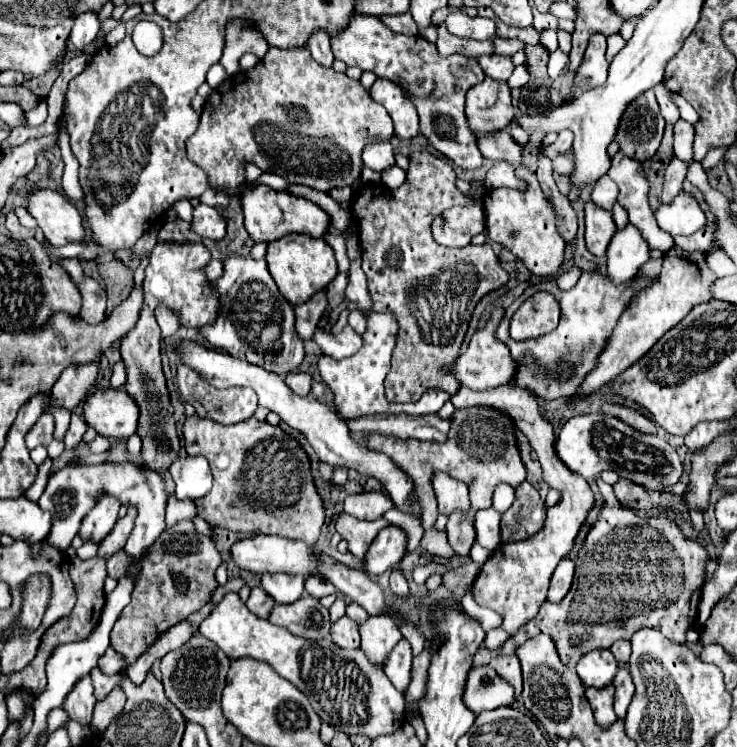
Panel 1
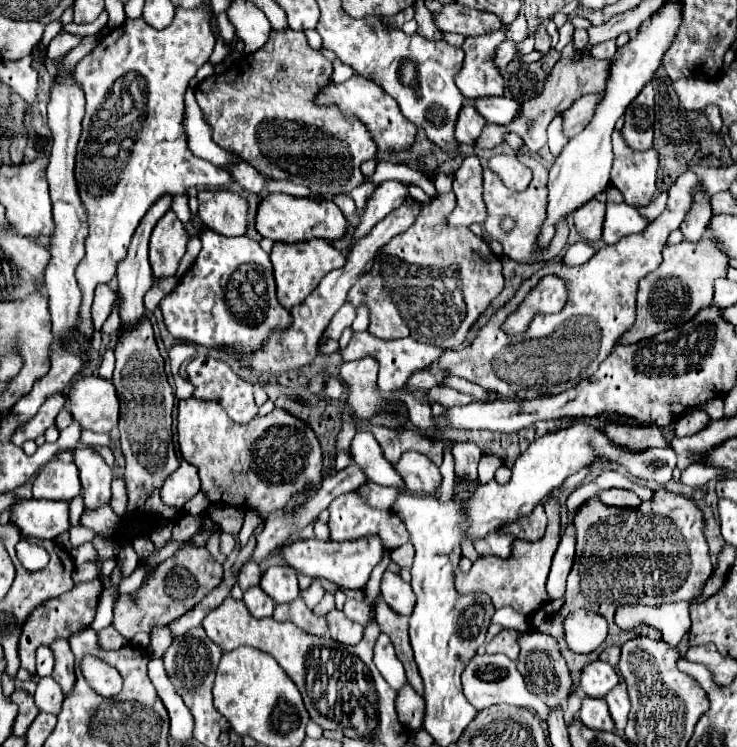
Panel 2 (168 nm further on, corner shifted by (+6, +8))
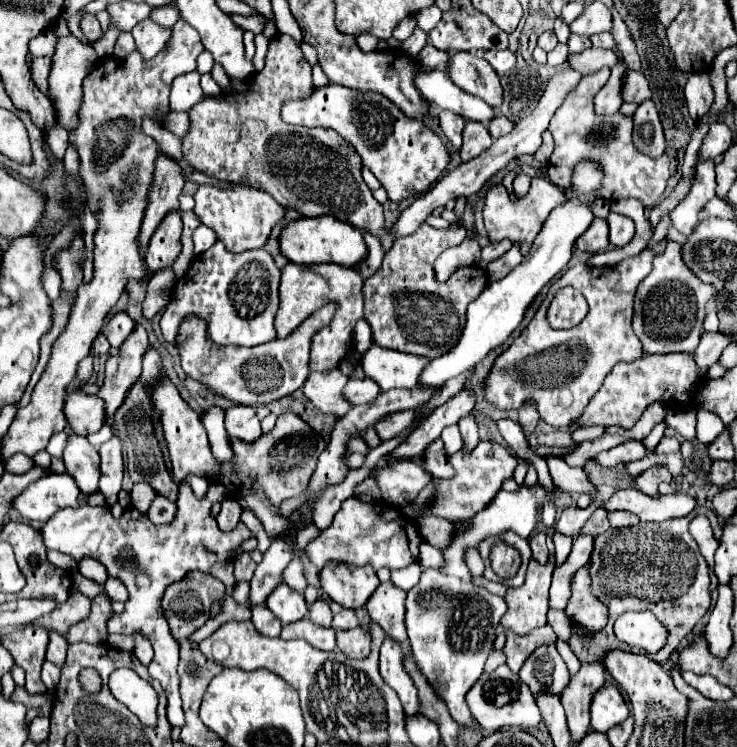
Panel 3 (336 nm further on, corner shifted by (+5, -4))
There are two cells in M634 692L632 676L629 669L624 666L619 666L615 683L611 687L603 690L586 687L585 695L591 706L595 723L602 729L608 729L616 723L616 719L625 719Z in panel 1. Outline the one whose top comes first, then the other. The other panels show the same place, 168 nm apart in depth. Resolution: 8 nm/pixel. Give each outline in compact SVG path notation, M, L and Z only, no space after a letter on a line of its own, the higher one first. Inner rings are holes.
M619 666L619 672L615 676L615 696L613 701L614 712L617 719L622 720L627 716L627 710L635 692L635 686L628 668Z
M611 686L599 690L597 688L586 687L585 695L591 706L595 723L602 729L612 727L612 724L616 723L617 719L613 708L615 688Z

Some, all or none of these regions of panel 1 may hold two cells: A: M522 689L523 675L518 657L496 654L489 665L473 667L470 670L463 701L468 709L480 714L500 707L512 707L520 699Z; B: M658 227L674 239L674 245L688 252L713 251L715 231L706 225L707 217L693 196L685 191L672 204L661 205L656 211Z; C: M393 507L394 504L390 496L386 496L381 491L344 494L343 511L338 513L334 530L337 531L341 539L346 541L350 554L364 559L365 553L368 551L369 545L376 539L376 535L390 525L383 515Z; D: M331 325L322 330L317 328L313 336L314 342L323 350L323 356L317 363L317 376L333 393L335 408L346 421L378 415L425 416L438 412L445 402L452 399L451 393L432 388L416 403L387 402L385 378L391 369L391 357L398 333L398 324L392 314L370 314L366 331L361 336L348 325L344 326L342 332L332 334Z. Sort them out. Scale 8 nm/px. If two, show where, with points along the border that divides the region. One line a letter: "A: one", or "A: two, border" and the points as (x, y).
A: two, border (488, 665), (493, 667), (512, 686), (514, 694), (518, 698)
B: two, border (705, 225), (691, 233), (679, 234), (673, 237)
C: two, border (343, 511), (365, 520), (382, 517)
D: two, border (361, 336), (362, 346), (354, 354), (341, 359), (334, 359), (327, 354), (323, 355)

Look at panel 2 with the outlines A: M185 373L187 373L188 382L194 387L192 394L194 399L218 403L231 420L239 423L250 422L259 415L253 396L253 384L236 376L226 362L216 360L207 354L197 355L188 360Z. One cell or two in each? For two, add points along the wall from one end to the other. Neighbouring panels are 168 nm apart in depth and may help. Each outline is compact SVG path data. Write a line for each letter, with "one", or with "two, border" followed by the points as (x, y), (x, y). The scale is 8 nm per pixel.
A: one

